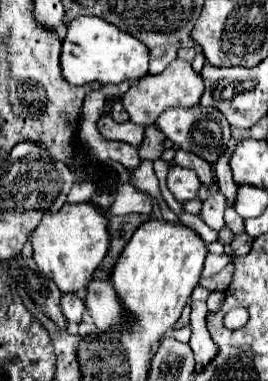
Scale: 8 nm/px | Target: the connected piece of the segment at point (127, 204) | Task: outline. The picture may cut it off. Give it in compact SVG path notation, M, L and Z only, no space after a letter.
M119 184L117 186L117 198L115 198L115 204L109 208L111 214L129 214L129 212L141 212L141 214L149 214L153 208L151 204L151 198L133 188L131 184Z

